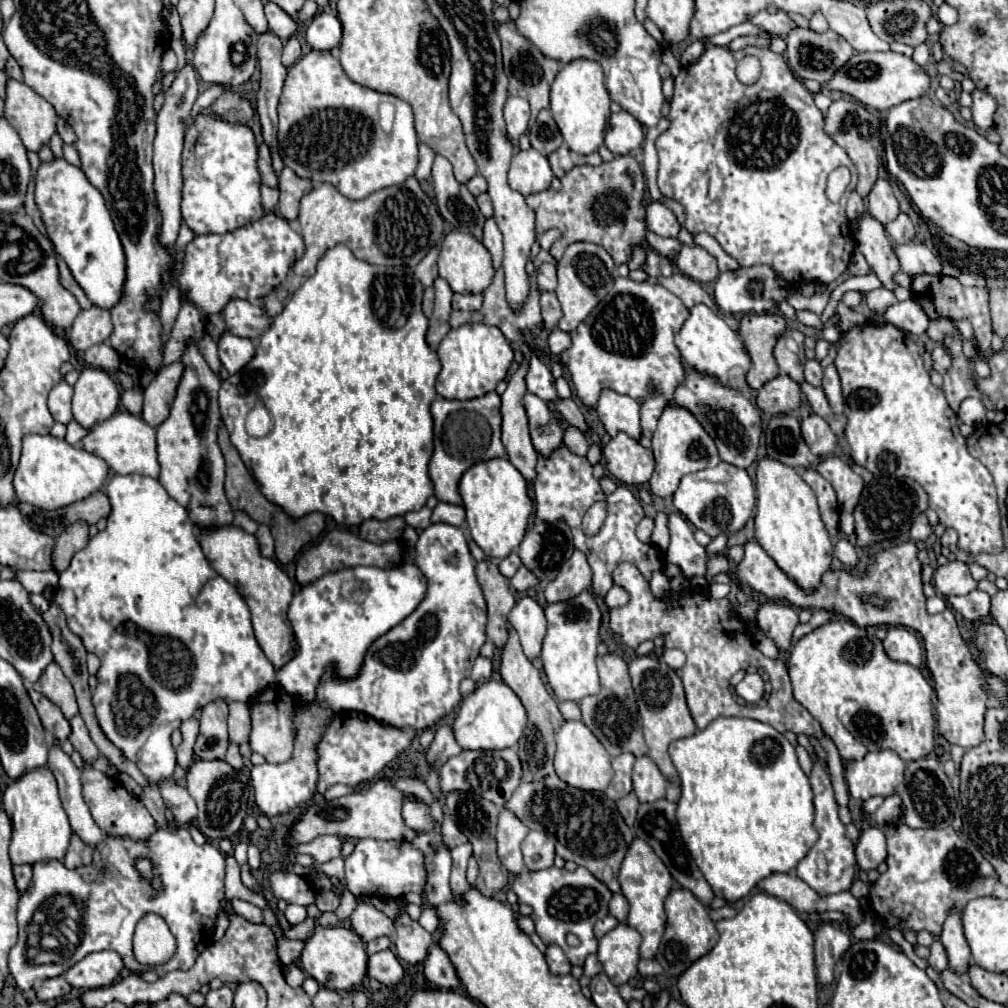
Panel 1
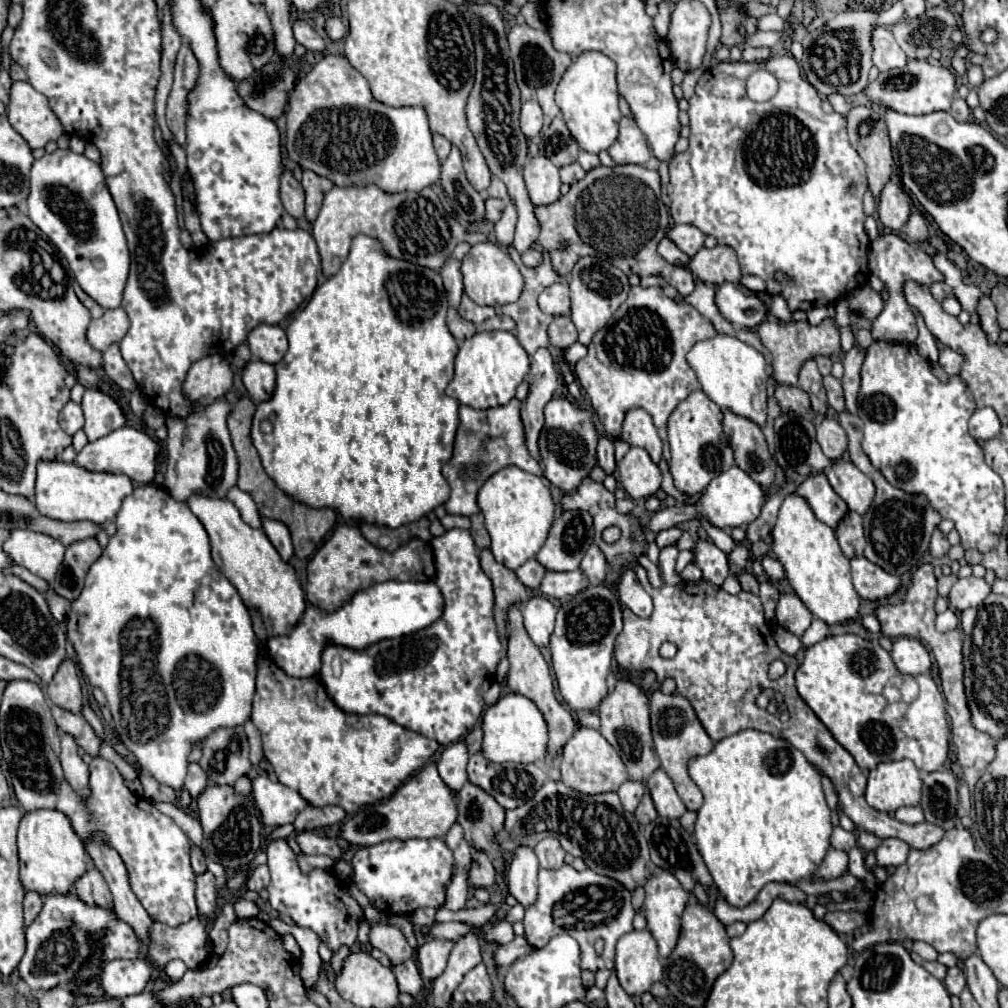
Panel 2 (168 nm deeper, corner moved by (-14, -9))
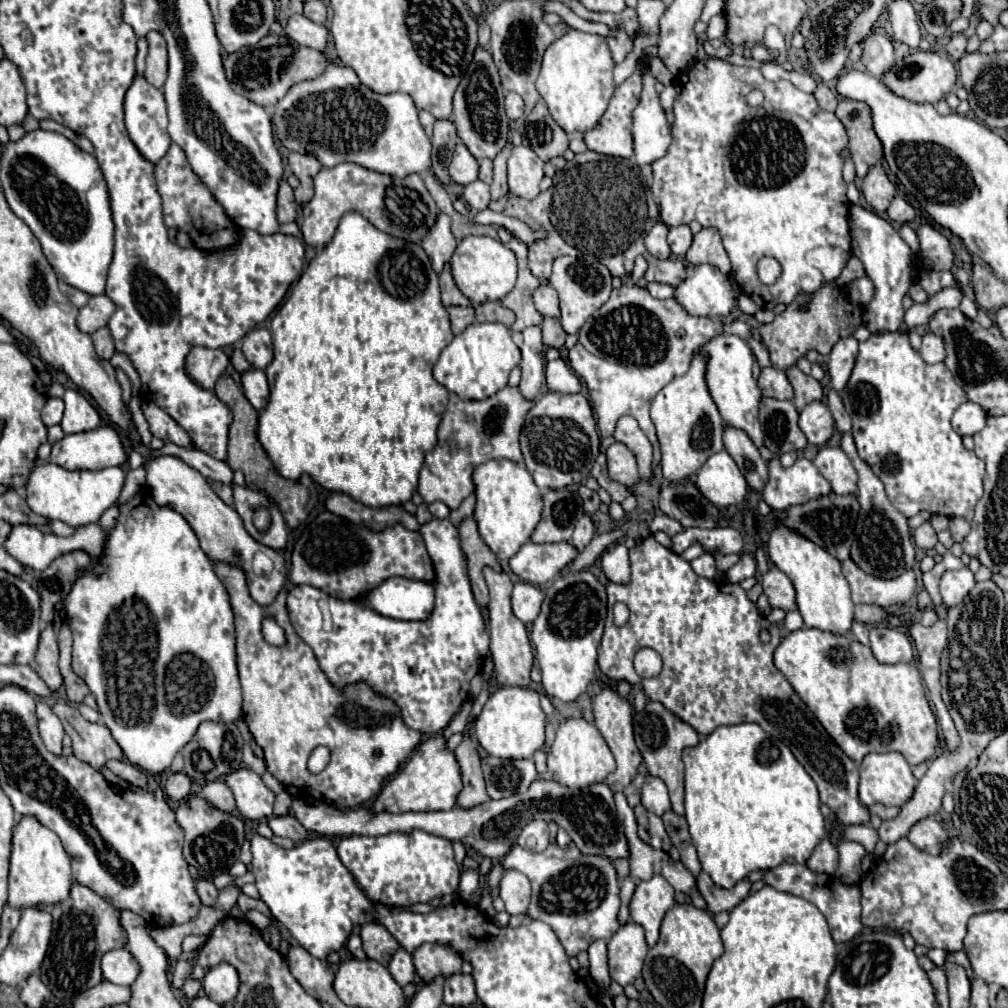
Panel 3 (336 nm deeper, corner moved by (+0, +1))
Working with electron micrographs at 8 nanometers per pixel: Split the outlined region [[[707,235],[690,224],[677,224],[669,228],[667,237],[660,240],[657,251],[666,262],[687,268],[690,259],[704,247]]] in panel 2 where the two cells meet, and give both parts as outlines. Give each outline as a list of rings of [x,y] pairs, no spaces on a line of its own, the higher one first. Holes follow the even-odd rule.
[[[677,224],[669,228],[667,238],[670,238],[684,254],[687,254],[692,259],[704,247],[704,241],[707,235],[704,235],[696,226]]]
[[[662,238],[658,244],[657,251],[666,262],[673,264],[674,266],[687,268],[690,262],[690,257],[688,257],[687,254],[684,254],[670,238]]]

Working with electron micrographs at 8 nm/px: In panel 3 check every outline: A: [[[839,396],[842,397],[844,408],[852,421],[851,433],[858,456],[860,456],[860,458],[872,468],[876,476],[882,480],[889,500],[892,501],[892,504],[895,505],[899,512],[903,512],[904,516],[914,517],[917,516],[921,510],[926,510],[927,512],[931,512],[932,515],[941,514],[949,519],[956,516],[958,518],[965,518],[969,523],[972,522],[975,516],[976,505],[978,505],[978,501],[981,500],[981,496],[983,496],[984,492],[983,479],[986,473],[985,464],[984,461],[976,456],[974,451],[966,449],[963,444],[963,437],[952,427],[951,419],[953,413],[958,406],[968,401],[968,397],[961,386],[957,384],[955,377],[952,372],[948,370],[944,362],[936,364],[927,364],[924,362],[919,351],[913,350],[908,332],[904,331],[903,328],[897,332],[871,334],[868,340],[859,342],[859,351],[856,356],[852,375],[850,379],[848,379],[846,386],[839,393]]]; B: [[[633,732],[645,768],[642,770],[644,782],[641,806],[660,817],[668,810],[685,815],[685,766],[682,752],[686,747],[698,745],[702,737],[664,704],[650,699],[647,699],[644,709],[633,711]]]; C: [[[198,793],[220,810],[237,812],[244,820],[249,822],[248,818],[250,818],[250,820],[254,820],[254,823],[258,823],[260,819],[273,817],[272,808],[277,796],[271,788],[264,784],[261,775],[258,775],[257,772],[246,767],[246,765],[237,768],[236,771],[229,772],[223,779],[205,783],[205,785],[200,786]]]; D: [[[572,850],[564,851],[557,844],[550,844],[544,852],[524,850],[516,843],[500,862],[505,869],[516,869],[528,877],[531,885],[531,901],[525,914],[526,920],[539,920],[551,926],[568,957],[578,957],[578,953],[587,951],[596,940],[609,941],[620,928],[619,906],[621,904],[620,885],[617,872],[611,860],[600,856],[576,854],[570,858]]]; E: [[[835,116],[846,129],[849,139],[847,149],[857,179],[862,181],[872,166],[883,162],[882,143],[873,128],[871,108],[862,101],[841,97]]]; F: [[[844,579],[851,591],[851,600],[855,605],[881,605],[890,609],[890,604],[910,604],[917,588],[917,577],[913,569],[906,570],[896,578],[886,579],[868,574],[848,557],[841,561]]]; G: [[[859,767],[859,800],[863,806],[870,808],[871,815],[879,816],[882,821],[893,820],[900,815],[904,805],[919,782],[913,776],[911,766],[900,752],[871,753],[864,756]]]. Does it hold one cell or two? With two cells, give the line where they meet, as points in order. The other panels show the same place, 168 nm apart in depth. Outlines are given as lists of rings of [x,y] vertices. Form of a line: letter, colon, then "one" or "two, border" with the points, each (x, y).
A: one
B: two, border (644, 769), (661, 779), (667, 788), (671, 809)
C: two, border (223, 779), (231, 790), (236, 811)
D: one
E: one
F: one
G: two, border (869, 807), (876, 802), (900, 807)

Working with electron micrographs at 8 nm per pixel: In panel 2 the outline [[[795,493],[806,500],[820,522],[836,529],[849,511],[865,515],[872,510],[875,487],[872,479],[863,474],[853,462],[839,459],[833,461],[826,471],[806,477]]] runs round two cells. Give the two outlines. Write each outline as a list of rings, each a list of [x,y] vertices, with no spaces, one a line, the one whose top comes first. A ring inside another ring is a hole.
[[[843,459],[833,461],[824,473],[834,492],[848,505],[849,511],[865,515],[872,510],[874,482],[853,462]]]
[[[824,472],[806,477],[795,493],[804,498],[814,516],[830,528],[836,529],[842,517],[849,512],[848,505],[834,492]]]

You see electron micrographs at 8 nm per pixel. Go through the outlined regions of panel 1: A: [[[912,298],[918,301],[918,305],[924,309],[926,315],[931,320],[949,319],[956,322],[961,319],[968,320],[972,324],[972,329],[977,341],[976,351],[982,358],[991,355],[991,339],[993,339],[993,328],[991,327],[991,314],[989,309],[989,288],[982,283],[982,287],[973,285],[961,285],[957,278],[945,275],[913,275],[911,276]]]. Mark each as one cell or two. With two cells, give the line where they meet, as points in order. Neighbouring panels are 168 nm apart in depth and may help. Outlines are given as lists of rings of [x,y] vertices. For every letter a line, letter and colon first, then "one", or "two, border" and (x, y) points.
A: one

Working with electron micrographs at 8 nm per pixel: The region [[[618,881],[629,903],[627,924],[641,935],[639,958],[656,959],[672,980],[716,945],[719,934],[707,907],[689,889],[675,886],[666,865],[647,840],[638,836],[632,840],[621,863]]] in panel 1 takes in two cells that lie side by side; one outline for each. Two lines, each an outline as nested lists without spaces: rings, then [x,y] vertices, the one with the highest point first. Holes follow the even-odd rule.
[[[635,836],[621,863],[618,881],[621,893],[624,894],[629,903],[627,924],[641,935],[639,958],[654,960],[657,952],[659,952],[659,943],[664,935],[667,922],[664,902],[666,896],[675,886],[673,877],[660,857],[656,855],[654,849],[647,843],[647,840]]]
[[[674,886],[664,902],[666,925],[655,959],[664,967],[664,974],[676,980],[696,959],[703,957],[716,945],[719,934],[707,907],[689,889]]]

